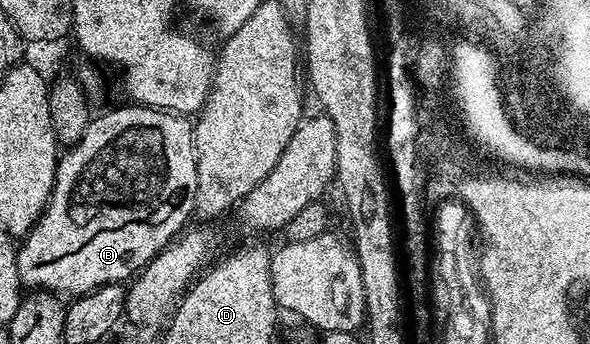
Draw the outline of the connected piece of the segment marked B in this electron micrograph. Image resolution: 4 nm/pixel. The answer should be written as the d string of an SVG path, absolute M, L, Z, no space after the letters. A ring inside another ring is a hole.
M123 105L97 118L95 115L86 132L82 132L82 140L59 155L48 206L32 231L23 235L24 243L19 243L16 252L18 276L29 291L79 296L106 284L127 283L189 225L198 192L193 123L183 114L156 110L153 106ZM175 206L177 223L164 222Z

